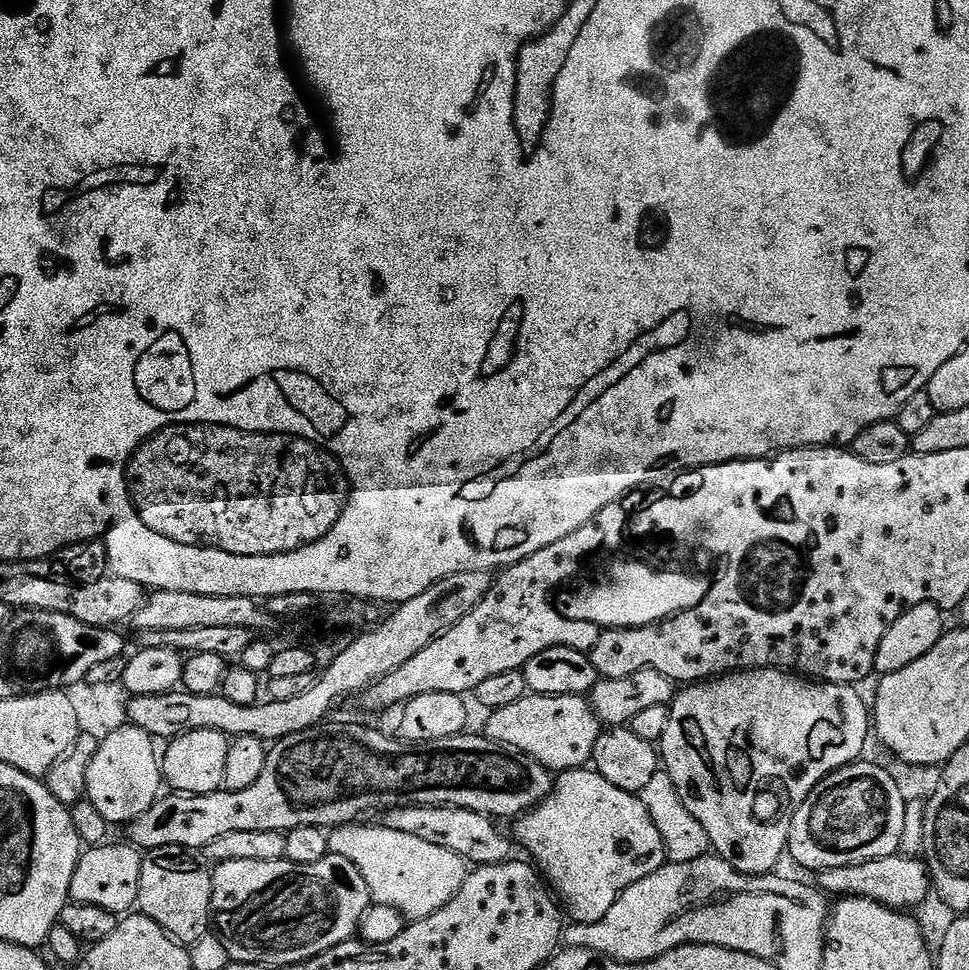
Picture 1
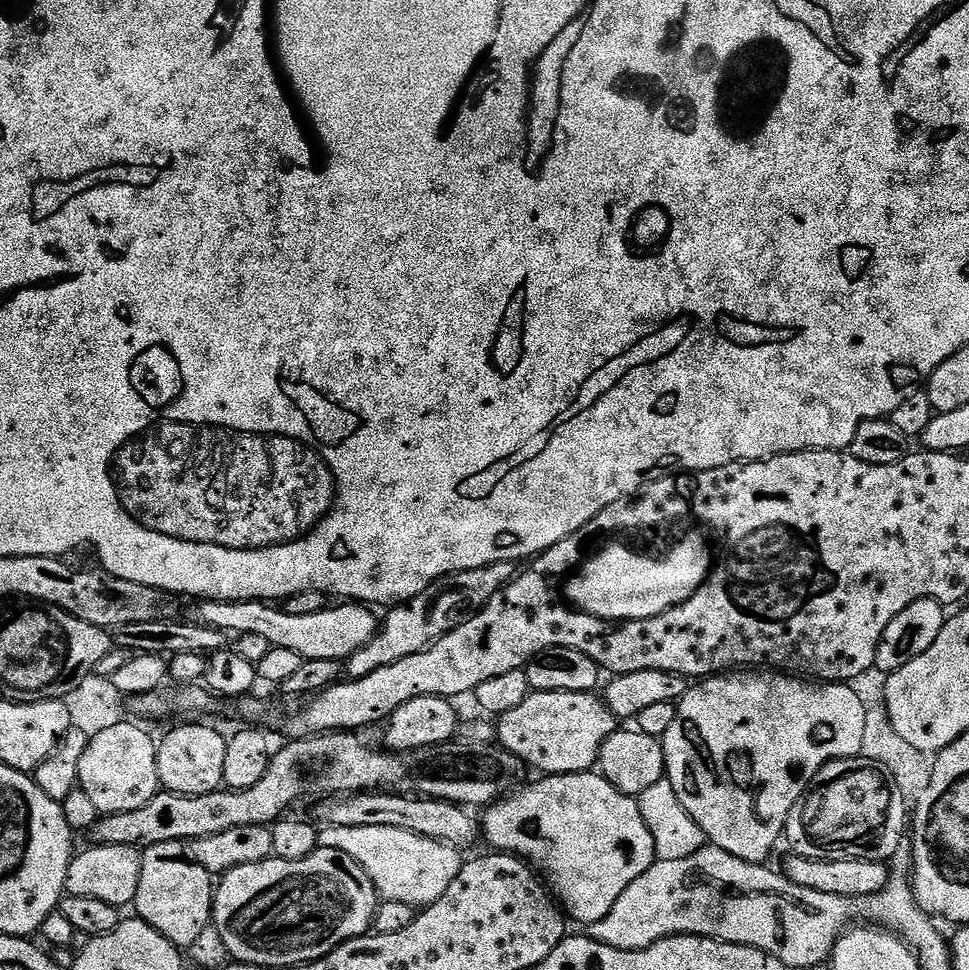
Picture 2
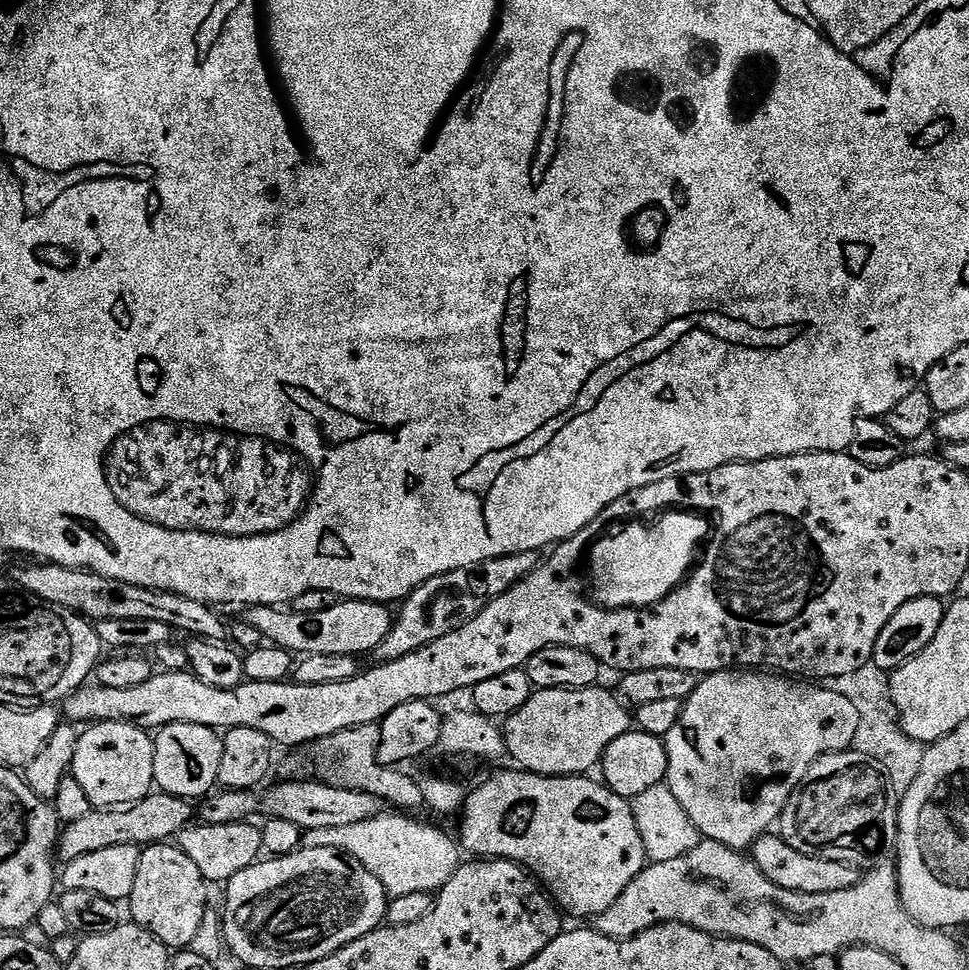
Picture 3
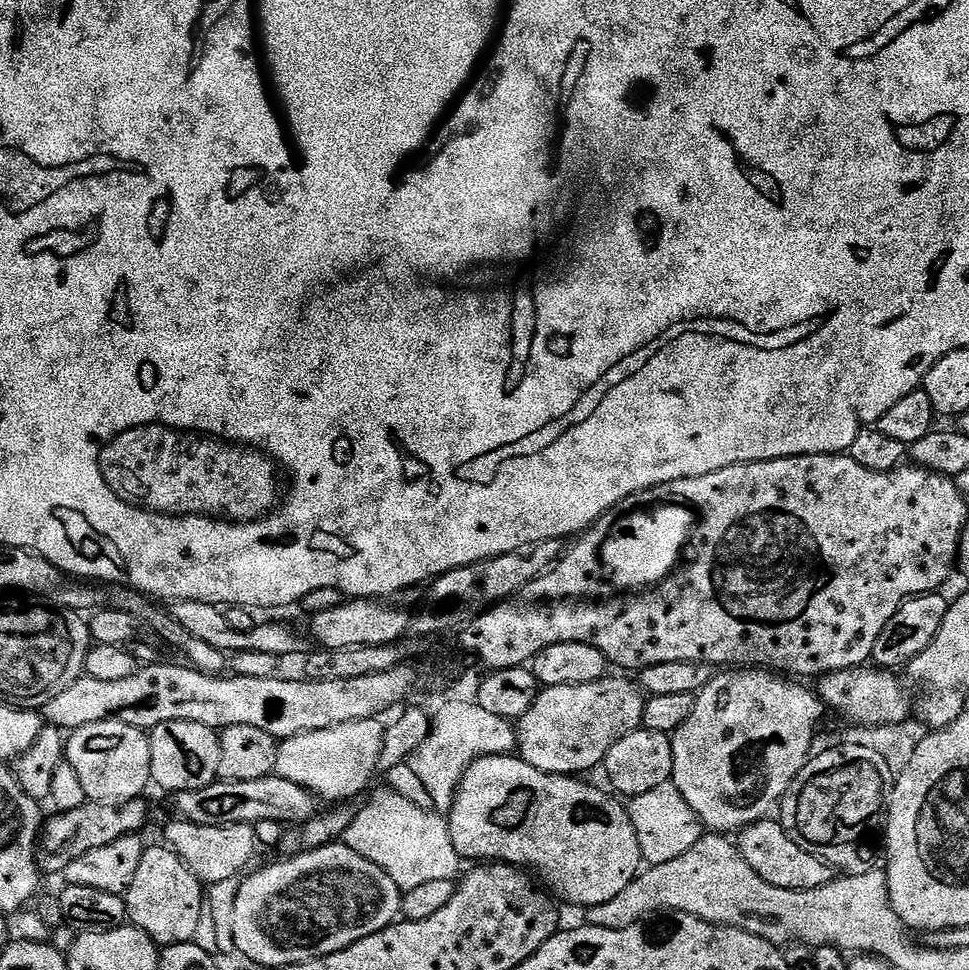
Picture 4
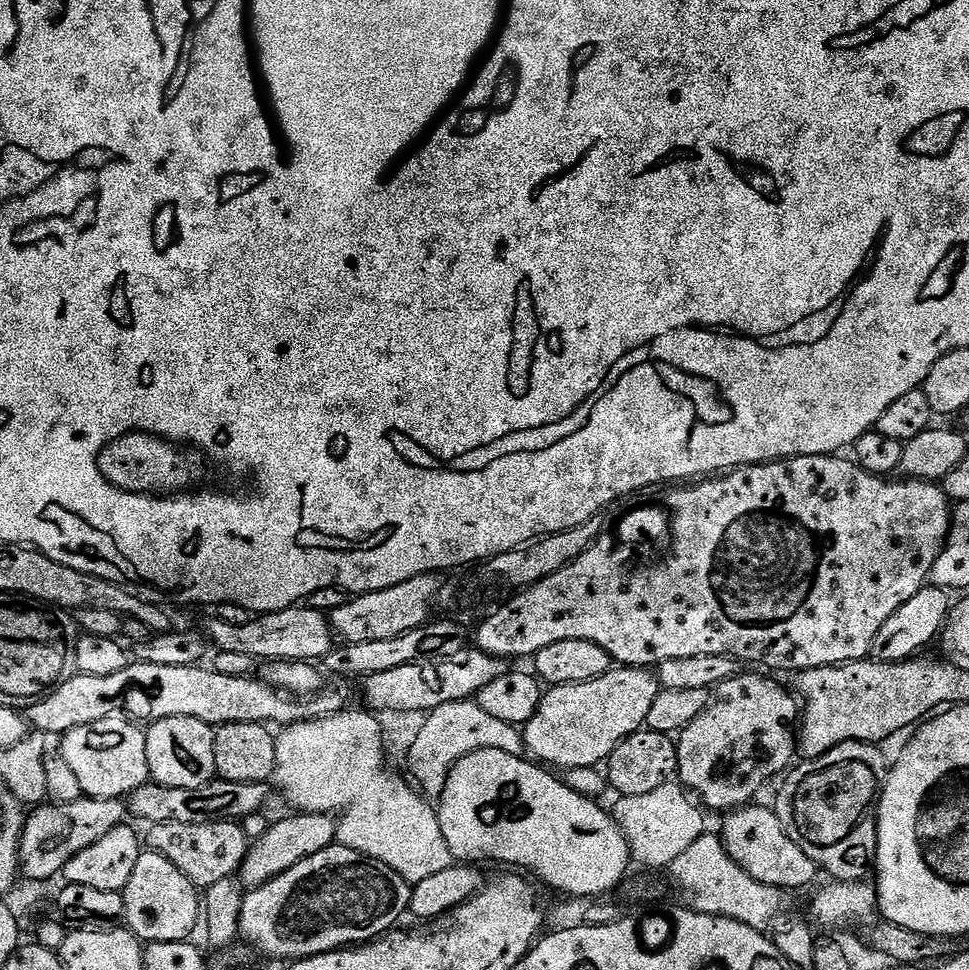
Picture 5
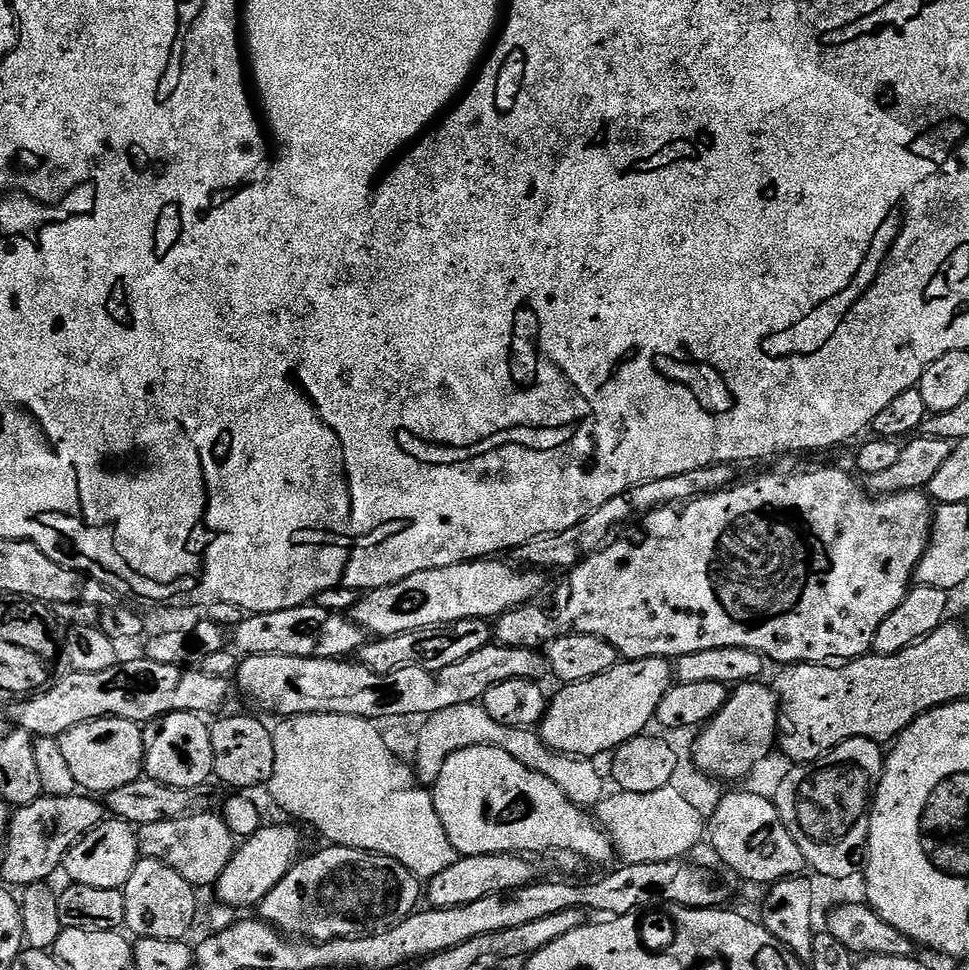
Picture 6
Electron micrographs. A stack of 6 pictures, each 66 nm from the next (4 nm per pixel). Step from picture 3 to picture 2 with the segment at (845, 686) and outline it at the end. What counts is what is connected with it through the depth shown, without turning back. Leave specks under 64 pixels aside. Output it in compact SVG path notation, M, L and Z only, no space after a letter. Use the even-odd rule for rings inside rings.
M873 666L870 670L863 671L857 677L847 681L847 686L858 694L866 709L865 737L862 738L861 755L867 760L882 765L892 780L898 786L898 790L906 800L914 800L925 792L933 778L935 757L927 752L916 750L910 742L905 742L899 737L893 724L889 720L889 708L886 706L886 682L888 673L878 670Z

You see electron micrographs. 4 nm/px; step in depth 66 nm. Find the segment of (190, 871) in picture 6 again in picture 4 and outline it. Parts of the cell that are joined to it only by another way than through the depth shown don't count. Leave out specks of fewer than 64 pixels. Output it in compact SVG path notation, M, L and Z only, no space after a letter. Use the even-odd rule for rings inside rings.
M173 819L173 824L164 828L163 843L182 858L201 884L211 886L228 878L240 876L244 867L258 851L256 829L251 824L231 824L230 826L198 826L188 820Z

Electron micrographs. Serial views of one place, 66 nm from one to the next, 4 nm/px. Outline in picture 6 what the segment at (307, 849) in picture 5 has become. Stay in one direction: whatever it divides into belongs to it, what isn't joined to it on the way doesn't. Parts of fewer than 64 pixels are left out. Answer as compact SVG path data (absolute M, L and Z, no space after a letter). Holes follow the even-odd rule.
M291 823L284 824L281 828L268 828L261 826L253 836L247 837L237 847L236 852L230 858L226 870L216 880L214 891L216 891L216 900L235 910L241 908L255 909L286 878L286 874L292 869L292 865L301 859L300 852L300 832L299 827Z

